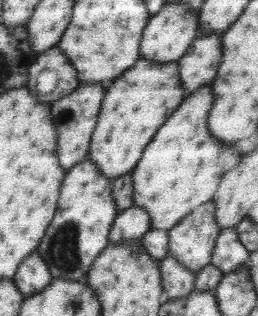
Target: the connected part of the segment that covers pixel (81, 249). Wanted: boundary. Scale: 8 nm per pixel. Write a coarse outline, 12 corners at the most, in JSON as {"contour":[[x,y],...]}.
{"contour":[[66,173],[38,245],[53,279],[84,280],[109,244],[113,181]]}

